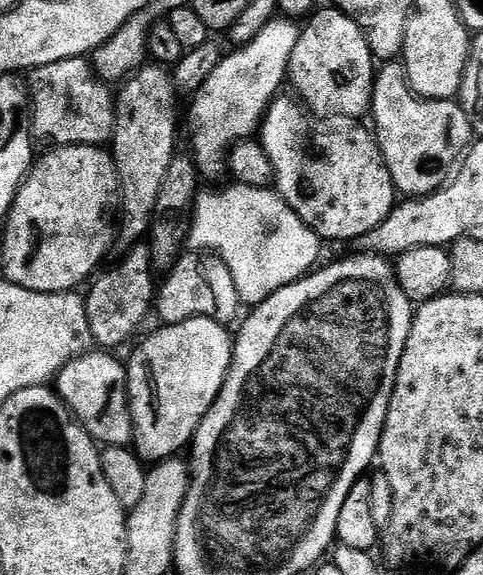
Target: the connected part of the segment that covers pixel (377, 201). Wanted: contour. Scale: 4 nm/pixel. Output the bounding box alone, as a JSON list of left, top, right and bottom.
[261,95,397,242]

